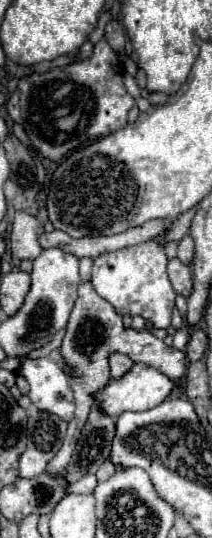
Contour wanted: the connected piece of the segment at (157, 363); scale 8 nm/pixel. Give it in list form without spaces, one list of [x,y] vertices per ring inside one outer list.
[[[82,282],[78,286],[78,300],[72,308],[60,352],[62,352],[64,364],[68,366],[68,376],[70,376],[70,382],[72,382],[74,398],[76,398],[76,416],[74,416],[72,422],[68,422],[68,432],[66,432],[64,444],[62,444],[60,452],[50,460],[50,464],[46,468],[48,474],[62,472],[68,466],[68,460],[72,456],[72,450],[76,446],[80,430],[88,420],[90,408],[96,404],[94,396],[108,386],[108,378],[110,378],[108,360],[110,360],[110,354],[114,354],[114,352],[126,354],[134,362],[142,362],[142,364],[148,364],[148,366],[164,372],[170,380],[178,380],[186,372],[186,354],[184,352],[166,346],[162,340],[158,340],[148,330],[126,328],[124,322],[122,322],[122,316],[116,312],[116,308],[110,302],[106,302],[104,298],[100,298],[90,282]]]

